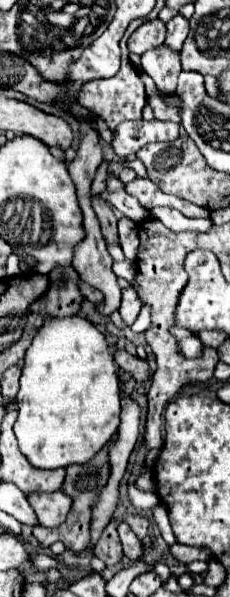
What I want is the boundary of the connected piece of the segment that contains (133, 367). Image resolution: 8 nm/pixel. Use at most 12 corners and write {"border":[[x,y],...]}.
{"border":[[116,355],[116,363],[136,381],[150,379],[148,361],[136,355]]}

